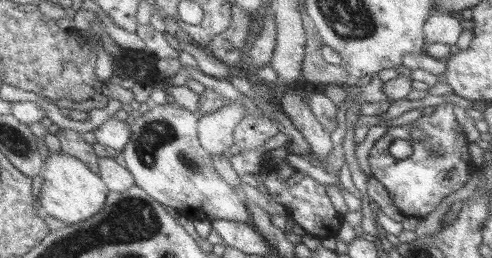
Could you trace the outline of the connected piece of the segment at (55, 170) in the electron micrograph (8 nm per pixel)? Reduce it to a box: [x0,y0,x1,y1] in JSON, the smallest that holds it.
[41,153,111,226]

